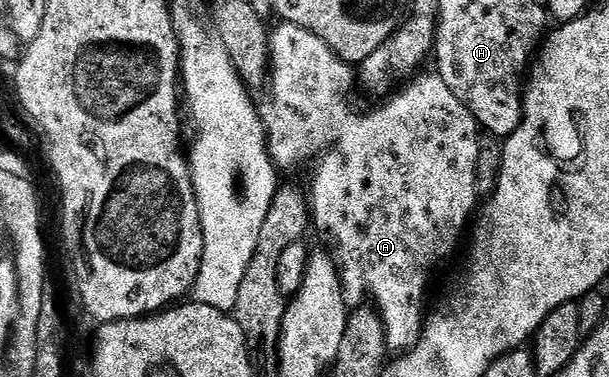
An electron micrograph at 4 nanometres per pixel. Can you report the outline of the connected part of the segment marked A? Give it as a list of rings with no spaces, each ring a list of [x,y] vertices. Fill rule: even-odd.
[[[281,22],[272,27],[269,35],[269,73],[267,75],[267,91],[269,90],[269,98],[260,99],[259,109],[261,111],[261,122],[265,125],[265,137],[269,144],[269,155],[273,161],[273,165],[277,167],[278,171],[285,172],[285,170],[293,170],[297,165],[305,166],[308,162],[313,162],[317,158],[317,163],[313,166],[313,179],[310,180],[309,186],[307,185],[307,201],[309,203],[309,212],[311,215],[311,222],[314,227],[317,226],[323,233],[329,237],[331,247],[331,253],[333,255],[333,261],[337,263],[337,272],[341,276],[341,287],[345,289],[345,301],[349,304],[361,304],[365,297],[369,297],[377,307],[375,307],[376,313],[379,315],[384,327],[385,327],[385,345],[390,351],[404,352],[409,347],[414,346],[418,338],[421,336],[421,327],[425,325],[427,317],[427,309],[425,310],[425,297],[429,294],[429,281],[433,278],[433,273],[437,270],[437,265],[440,264],[444,258],[449,258],[457,250],[457,245],[462,242],[467,234],[467,227],[470,225],[471,219],[474,217],[475,211],[478,209],[479,201],[477,202],[477,165],[481,162],[481,137],[483,137],[482,131],[477,125],[475,116],[464,106],[459,100],[459,96],[455,96],[455,92],[451,92],[451,88],[447,88],[447,84],[441,79],[440,74],[436,72],[430,72],[425,74],[421,72],[416,75],[412,80],[406,81],[404,85],[400,87],[401,94],[394,93],[392,96],[386,97],[382,106],[377,106],[374,110],[360,110],[359,107],[353,103],[353,86],[355,90],[355,70],[348,62],[344,62],[339,56],[335,56],[335,52],[331,52],[331,48],[327,48],[327,44],[323,44],[323,40],[319,40],[319,36],[315,36],[311,32],[307,32],[307,28],[299,28],[295,24],[290,22]]]

